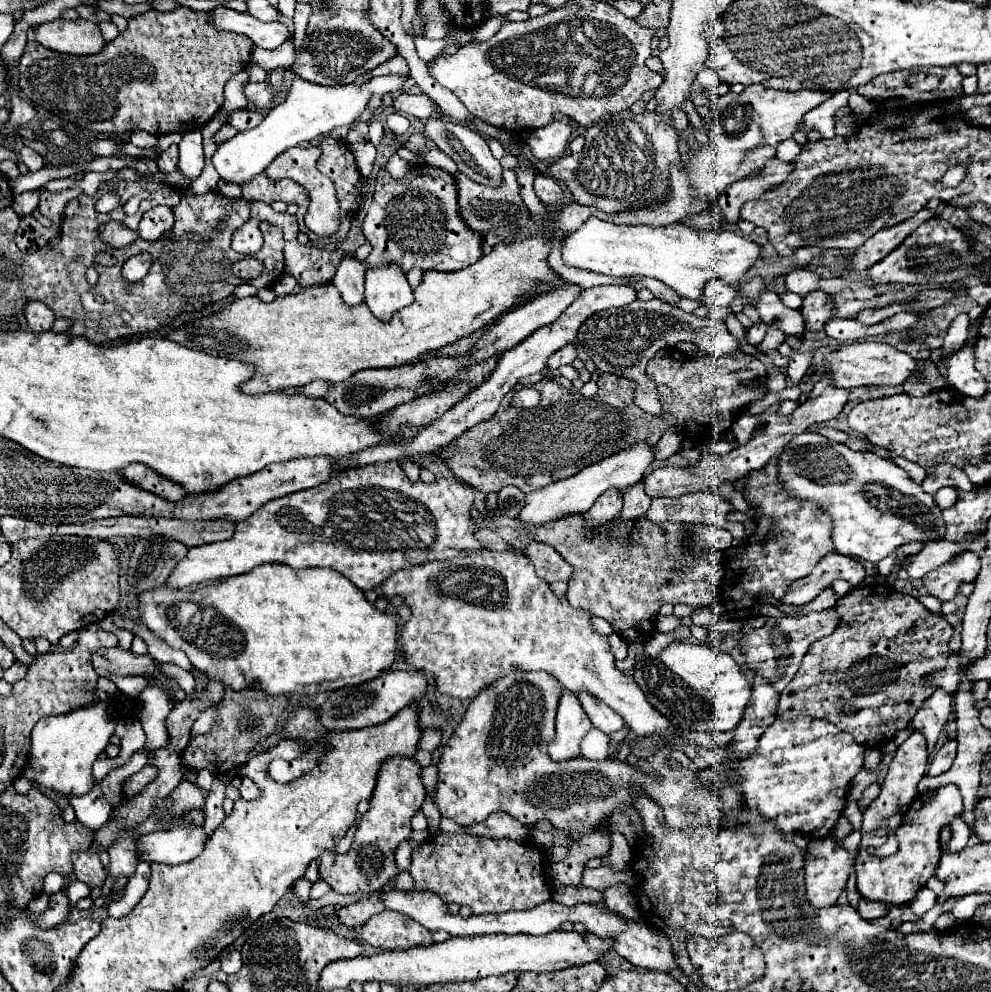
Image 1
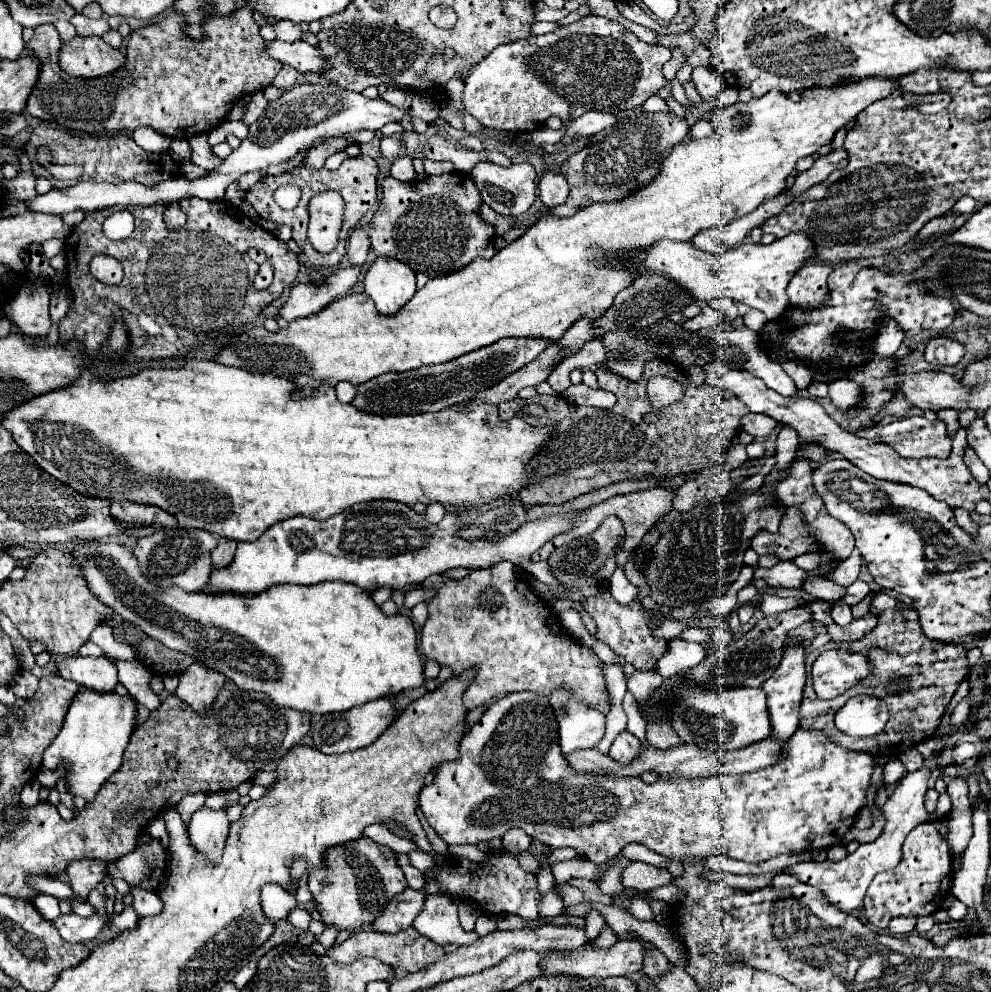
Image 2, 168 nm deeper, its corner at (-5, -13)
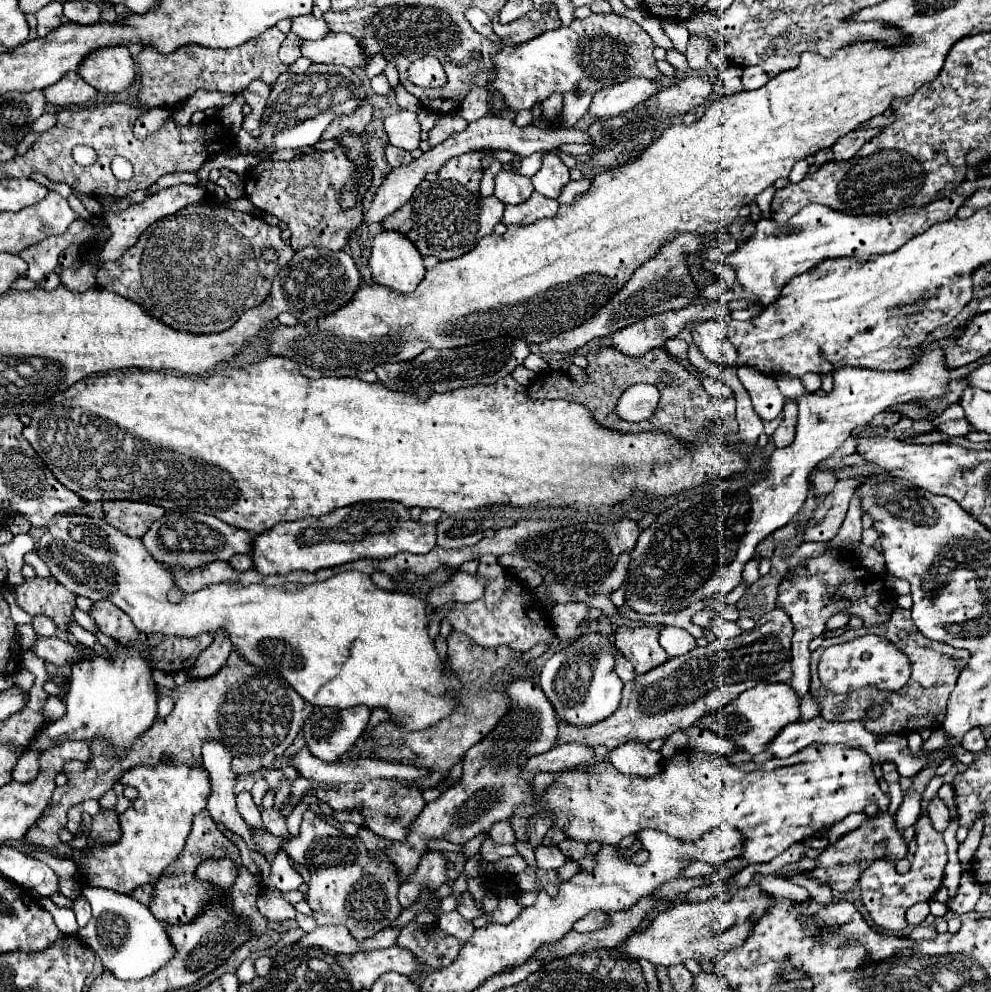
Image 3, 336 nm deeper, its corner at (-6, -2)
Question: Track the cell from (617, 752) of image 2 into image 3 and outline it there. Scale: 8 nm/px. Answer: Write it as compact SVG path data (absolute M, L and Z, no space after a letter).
M634 741L610 751L610 763L630 777L654 777L664 767L664 759L658 751L650 751L644 743Z

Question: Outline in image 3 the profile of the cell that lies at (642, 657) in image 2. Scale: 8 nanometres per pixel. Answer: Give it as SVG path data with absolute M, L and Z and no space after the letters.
M646 625L636 629L620 627L616 631L616 647L634 665L636 675L648 673L668 659L666 651L658 643L658 629Z

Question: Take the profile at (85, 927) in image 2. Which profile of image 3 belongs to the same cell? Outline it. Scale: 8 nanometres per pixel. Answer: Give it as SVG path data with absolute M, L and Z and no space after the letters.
M78 897L76 901L74 901L72 909L76 914L76 919L78 919L78 925L80 927L84 927L88 921L90 921L90 904L86 903L86 899L84 897Z

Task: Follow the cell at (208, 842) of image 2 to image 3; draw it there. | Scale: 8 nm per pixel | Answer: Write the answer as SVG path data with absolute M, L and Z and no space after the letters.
M208 739L202 745L202 763L210 775L210 783L212 783L212 795L208 799L208 813L214 817L214 821L224 823L230 831L234 831L236 835L240 835L248 849L256 851L256 843L252 841L252 833L248 831L250 827L244 823L244 819L240 817L240 813L236 811L236 779L238 775L232 771L232 757L234 753L216 739Z

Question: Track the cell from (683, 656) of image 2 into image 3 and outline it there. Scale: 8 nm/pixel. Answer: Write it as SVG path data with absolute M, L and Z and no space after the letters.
M664 627L660 631L660 645L668 653L668 657L676 657L694 649L696 639L680 627Z

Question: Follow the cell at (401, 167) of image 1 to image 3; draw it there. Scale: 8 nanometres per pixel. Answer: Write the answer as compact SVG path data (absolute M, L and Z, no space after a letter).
M386 145L386 147L384 147L384 153L386 153L386 159L388 159L388 163L390 163L392 167L400 167L400 165L406 165L406 163L412 161L412 155L410 155L408 151L398 149L398 147L394 147L394 145Z

